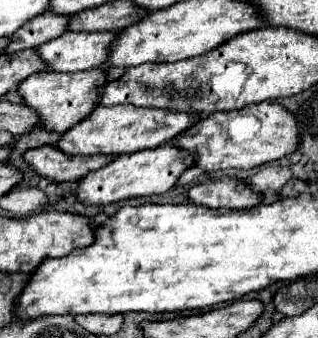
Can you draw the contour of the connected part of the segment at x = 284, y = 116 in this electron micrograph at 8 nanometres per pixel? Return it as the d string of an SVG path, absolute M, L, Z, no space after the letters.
M258 103L250 105L250 113L260 119L260 131L252 141L244 143L232 143L228 137L228 121L236 115L236 111L226 111L226 113L214 113L206 119L200 119L196 125L190 127L190 131L184 131L176 139L172 139L174 145L186 147L196 155L196 165L202 167L206 173L212 171L222 171L222 169L252 169L270 161L278 161L282 157L288 157L294 153L300 145L300 131L296 125L296 119L292 117L290 111L284 109L280 103Z

